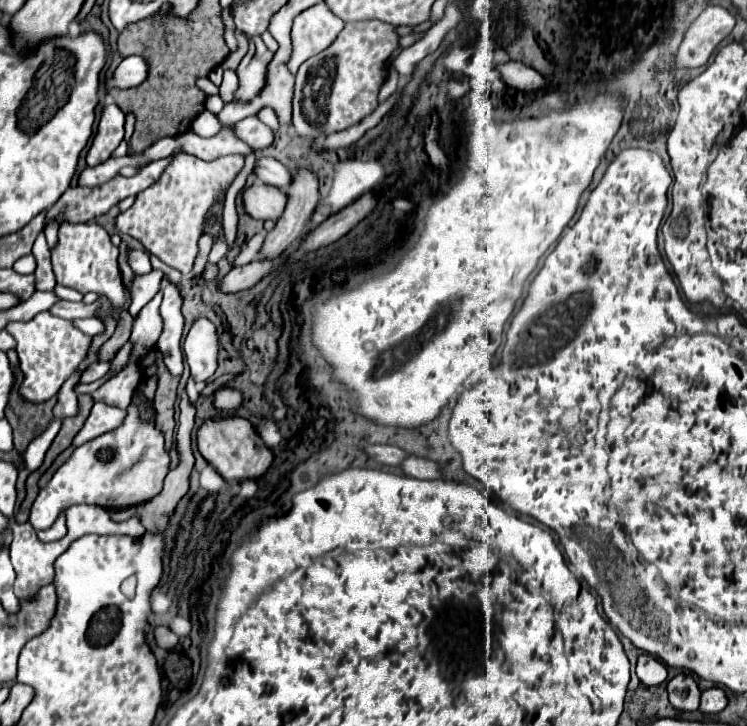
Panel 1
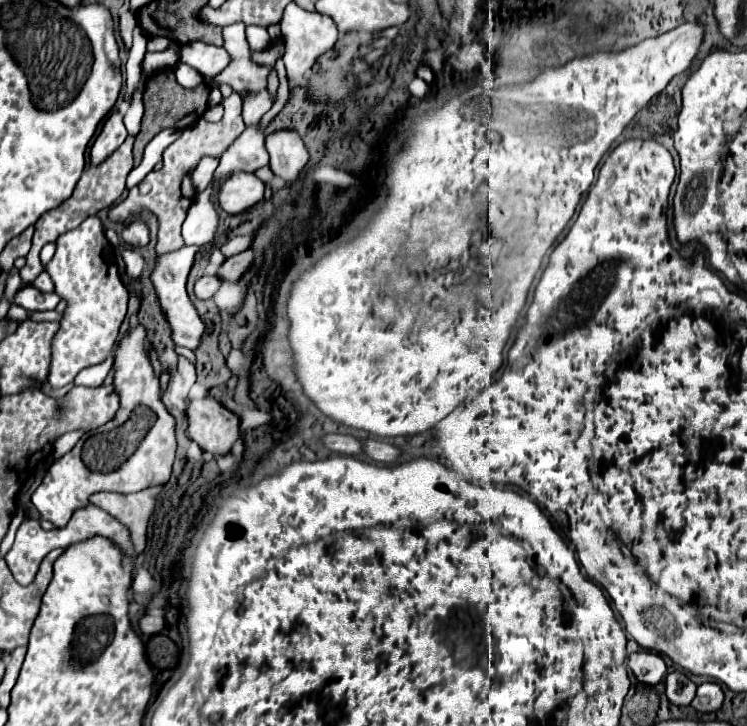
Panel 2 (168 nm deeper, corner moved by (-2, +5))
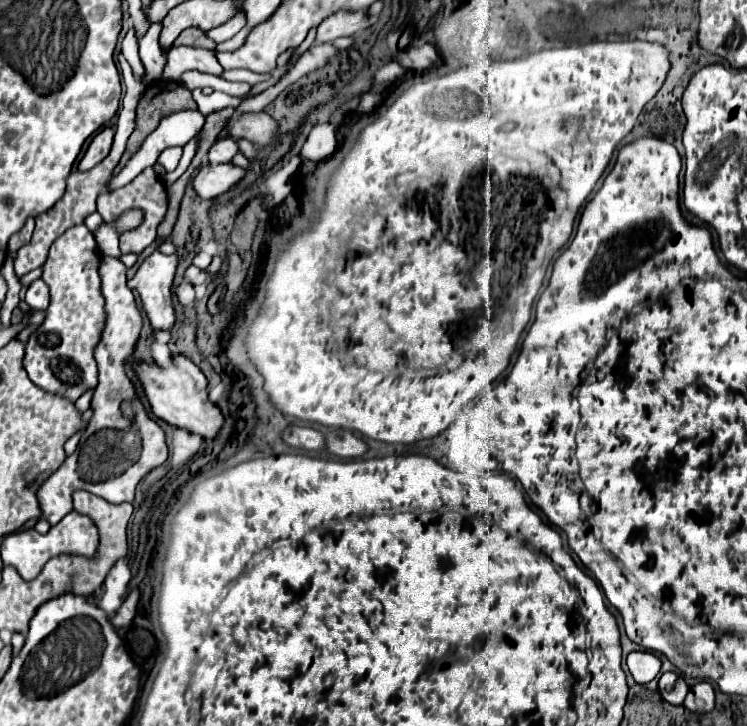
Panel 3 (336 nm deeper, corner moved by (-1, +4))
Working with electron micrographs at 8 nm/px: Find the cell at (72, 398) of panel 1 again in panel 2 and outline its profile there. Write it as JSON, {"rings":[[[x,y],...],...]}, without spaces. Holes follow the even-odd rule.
{"rings":[[[99,217],[85,219],[77,229],[63,233],[55,245],[55,255],[45,271],[55,285],[55,293],[67,301],[67,309],[59,321],[59,331],[53,337],[47,377],[53,387],[63,387],[71,383],[81,369],[103,363],[109,357],[127,315],[127,291]]]}

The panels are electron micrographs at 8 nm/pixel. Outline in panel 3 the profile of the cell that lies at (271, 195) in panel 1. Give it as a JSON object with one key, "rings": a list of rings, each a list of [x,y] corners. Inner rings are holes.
{"rings":[[[218,164],[218,166],[202,166],[196,178],[192,180],[196,192],[204,200],[214,200],[228,190],[232,190],[242,178],[246,176],[246,170],[234,166],[234,164]]]}

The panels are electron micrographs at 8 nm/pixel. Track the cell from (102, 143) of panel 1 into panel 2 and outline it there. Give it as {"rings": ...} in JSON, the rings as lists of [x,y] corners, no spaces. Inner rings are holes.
{"rings":[[[115,111],[103,123],[103,129],[91,147],[91,165],[103,163],[125,141],[125,137],[127,137],[127,129],[123,125],[123,115]]]}

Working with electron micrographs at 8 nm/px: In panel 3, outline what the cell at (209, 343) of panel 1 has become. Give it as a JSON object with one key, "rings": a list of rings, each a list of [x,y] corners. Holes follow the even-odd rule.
{"rings":[[[154,250],[138,268],[130,280],[130,288],[136,288],[142,306],[150,318],[154,330],[172,330],[176,324],[176,312],[172,306],[172,280],[176,274],[178,256],[166,256]]]}

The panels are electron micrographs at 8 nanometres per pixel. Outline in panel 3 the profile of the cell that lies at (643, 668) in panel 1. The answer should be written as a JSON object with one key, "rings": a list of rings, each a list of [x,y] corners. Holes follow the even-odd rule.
{"rings":[[[646,650],[630,652],[626,664],[638,684],[648,684],[650,680],[654,680],[660,674],[660,666],[662,666],[660,658],[652,652],[646,652]]]}

